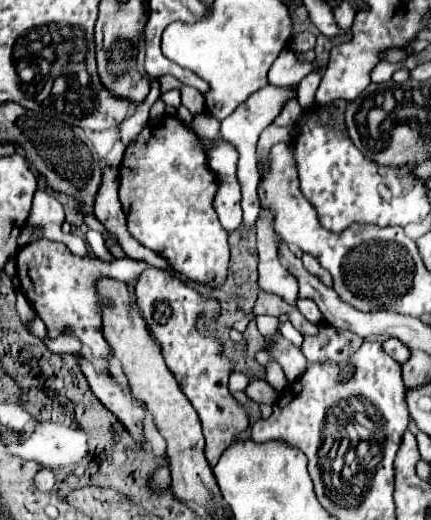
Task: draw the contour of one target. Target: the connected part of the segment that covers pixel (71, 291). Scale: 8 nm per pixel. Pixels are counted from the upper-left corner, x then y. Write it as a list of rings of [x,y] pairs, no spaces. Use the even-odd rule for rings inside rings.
[[[46,240],[24,246],[16,254],[20,292],[26,296],[40,320],[46,324],[48,336],[56,338],[60,334],[74,334],[96,358],[106,358],[108,354],[108,342],[102,334],[100,304],[96,302],[94,292],[96,278],[110,277],[127,282],[139,277],[148,267],[144,261],[129,258],[115,259],[110,263],[104,263],[97,258],[80,258],[74,256],[64,244]]]

